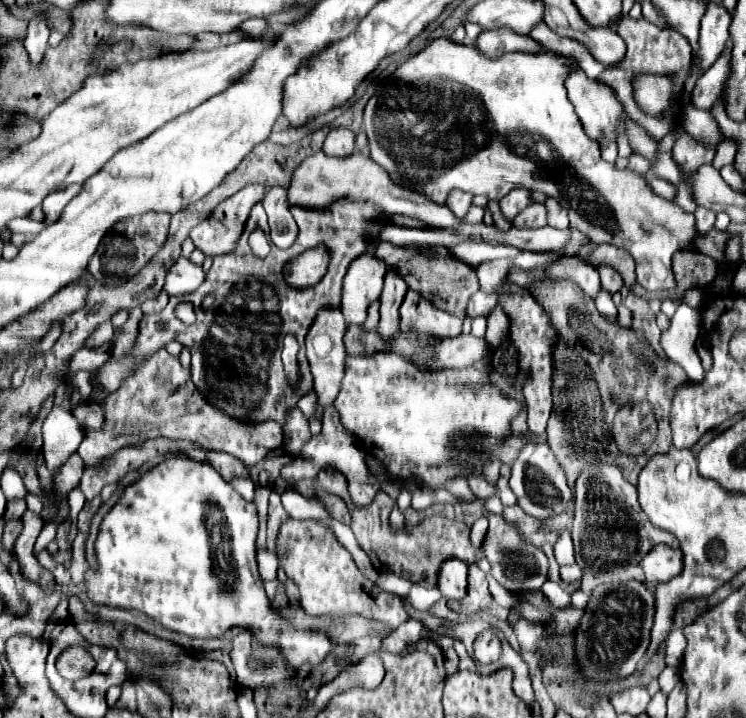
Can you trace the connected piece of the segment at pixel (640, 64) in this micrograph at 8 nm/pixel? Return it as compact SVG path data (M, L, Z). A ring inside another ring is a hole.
M622 17L620 23L618 23L618 27L616 27L616 33L622 35L622 39L626 41L628 51L626 51L626 55L624 55L624 59L620 63L616 63L610 71L604 71L602 75L598 75L598 81L604 83L604 85L608 85L610 89L614 89L614 93L618 95L618 99L624 103L626 113L638 125L642 123L642 127L660 141L662 137L666 137L670 133L670 129L676 125L678 115L680 115L678 99L682 95L684 81L690 75L690 59L692 59L690 43L680 33L676 33L676 31L658 29L652 23L646 23L646 19L634 21L632 17ZM638 75L664 75L664 77L672 79L672 95L670 95L670 103L668 103L668 109L664 111L664 115L660 115L660 117L648 115L634 101L634 97L632 97L632 79L636 79Z

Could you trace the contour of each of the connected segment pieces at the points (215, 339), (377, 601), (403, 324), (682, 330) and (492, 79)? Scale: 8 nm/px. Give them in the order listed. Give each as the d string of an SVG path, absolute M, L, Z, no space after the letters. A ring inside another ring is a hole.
M274 249L272 255L264 261L256 259L256 265L264 265L264 275L254 273L252 281L240 277L240 287L232 285L228 291L236 295L240 291L240 303L224 301L220 307L208 307L202 309L200 305L196 309L196 321L192 325L184 325L176 315L174 307L178 303L178 297L170 297L170 303L164 311L156 313L154 319L160 327L160 333L172 335L172 339L180 341L184 347L190 349L192 355L192 381L196 389L206 397L212 407L250 423L264 423L264 421L276 421L278 425L286 423L286 411L294 409L300 395L310 393L312 379L306 379L308 363L306 357L300 359L300 371L302 371L302 383L298 391L294 393L284 377L280 351L282 351L282 339L284 335L292 333L304 343L304 337L308 333L310 323L314 321L314 315L322 307L338 307L340 305L340 293L310 287L310 289L290 289L286 283L282 283L282 263L284 253ZM286 289L286 291L284 291ZM256 301L256 303L254 303ZM244 319L244 327L242 327Z
M286 521L278 533L278 559L288 579L296 581L300 587L300 607L306 615L330 615L340 619L362 615L386 625L390 631L408 619L400 599L382 591L376 583L366 583L362 573L356 569L352 555L318 521Z
M408 291L400 307L400 331L416 333L418 339L446 339L460 335L460 319L430 305L416 291Z
M682 303L676 315L670 319L670 327L662 331L660 345L666 357L676 365L680 365L692 383L702 385L704 369L700 365L700 357L694 347L696 339L698 339L698 313L696 309Z
M434 39L426 45L426 49L421 50L414 55L412 59L408 59L396 69L396 83L398 82L398 94L390 92L392 103L368 103L364 109L364 131L368 135L368 143L370 143L370 159L374 159L374 163L378 163L380 167L384 167L390 177L394 181L400 181L408 187L416 187L422 193L426 193L432 201L436 203L444 203L446 195L450 189L460 189L466 191L470 195L484 195L488 199L502 199L504 195L508 195L512 189L516 189L518 185L530 187L532 191L542 191L548 197L560 199L560 205L564 209L570 211L570 227L582 231L592 243L610 243L616 247L624 247L626 251L632 253L632 257L636 259L636 275L638 275L638 283L642 287L646 287L648 291L672 290L676 288L676 280L672 270L672 259L670 263L670 253L680 251L680 249L694 249L692 239L696 235L694 229L694 215L684 213L680 207L676 207L672 201L662 199L658 195L654 195L650 191L650 187L646 185L646 179L638 173L632 175L624 175L622 171L616 171L614 165L602 161L600 151L598 151L598 143L588 139L576 113L572 103L566 97L566 79L570 77L570 73L578 71L578 61L574 57L562 57L556 53L506 53L500 59L486 59L484 55L478 53L478 49L474 45L458 45L450 39Z

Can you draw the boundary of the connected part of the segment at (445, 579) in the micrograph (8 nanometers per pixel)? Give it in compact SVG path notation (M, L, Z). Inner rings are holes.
M448 559L442 563L438 573L436 589L444 599L464 599L468 587L468 565L458 559Z

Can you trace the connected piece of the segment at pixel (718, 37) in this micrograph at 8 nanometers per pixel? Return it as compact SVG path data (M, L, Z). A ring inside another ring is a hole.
M708 3L706 15L702 17L700 27L700 49L696 67L706 71L724 51L728 43L728 27L730 27L730 13L720 3Z

